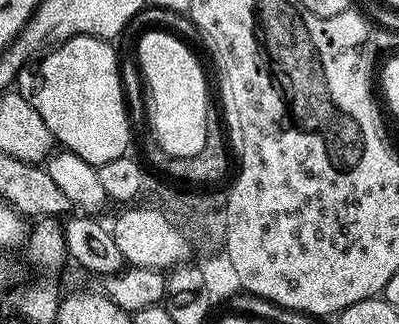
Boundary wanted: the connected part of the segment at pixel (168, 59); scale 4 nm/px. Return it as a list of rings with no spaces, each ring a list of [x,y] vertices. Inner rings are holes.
[[[149,30],[137,42],[137,62],[145,73],[145,82],[149,85],[149,122],[153,125],[153,134],[161,145],[162,155],[170,158],[190,158],[195,152],[203,152],[207,140],[209,114],[209,86],[205,83],[205,70],[197,63],[197,58],[173,34],[164,34],[161,30]]]

